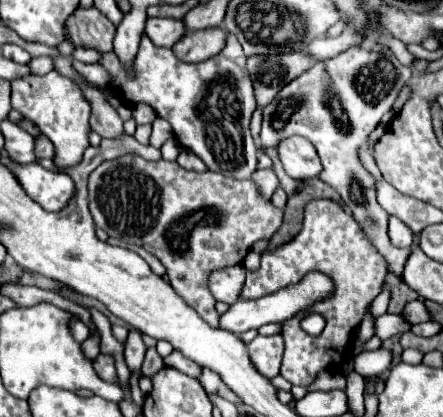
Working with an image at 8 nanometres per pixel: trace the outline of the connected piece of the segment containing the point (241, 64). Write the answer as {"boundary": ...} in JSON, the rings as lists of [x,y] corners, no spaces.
{"boundary":[[[142,34],[140,48],[134,60],[134,70],[136,70],[134,74],[130,74],[120,64],[114,52],[102,54],[100,64],[110,72],[112,84],[120,98],[124,98],[128,104],[138,104],[138,102],[150,104],[160,118],[170,122],[180,146],[184,146],[186,150],[192,150],[206,164],[208,170],[222,172],[224,176],[236,178],[236,180],[248,180],[252,176],[258,164],[258,148],[250,136],[248,124],[250,124],[252,112],[256,110],[256,100],[254,100],[254,88],[246,70],[246,56],[236,36],[228,34],[226,48],[218,56],[212,56],[198,64],[188,64],[188,62],[180,62],[170,48],[154,46],[152,40],[146,34]]]}

